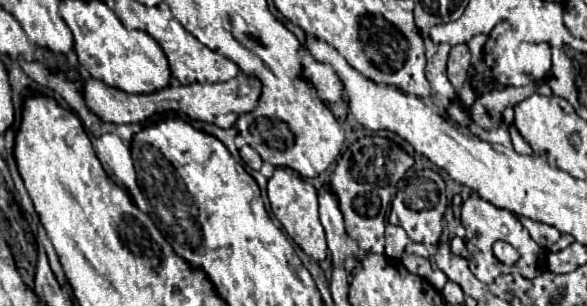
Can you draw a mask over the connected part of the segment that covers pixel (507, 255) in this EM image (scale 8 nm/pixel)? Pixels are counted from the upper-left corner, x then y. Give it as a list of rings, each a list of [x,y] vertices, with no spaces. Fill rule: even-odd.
[[[497,241],[493,245],[493,255],[503,263],[503,265],[515,265],[515,261],[519,259],[517,251],[509,245],[509,243],[503,243],[503,241]]]

